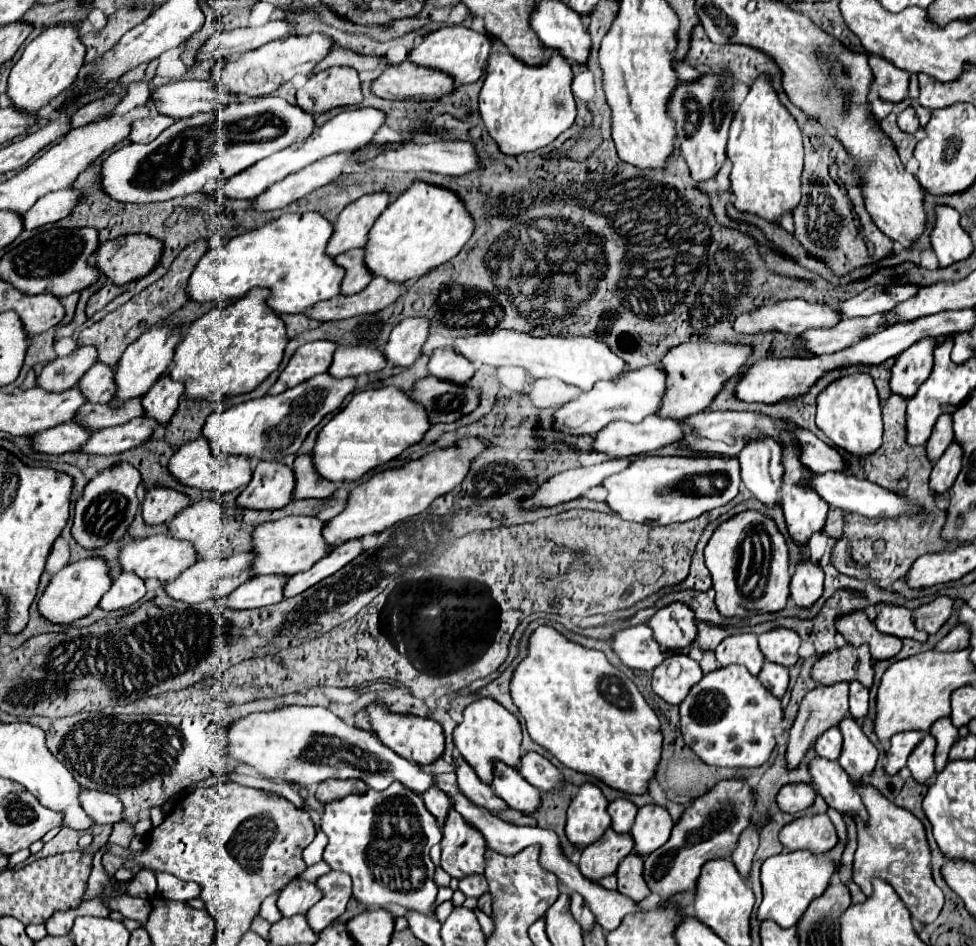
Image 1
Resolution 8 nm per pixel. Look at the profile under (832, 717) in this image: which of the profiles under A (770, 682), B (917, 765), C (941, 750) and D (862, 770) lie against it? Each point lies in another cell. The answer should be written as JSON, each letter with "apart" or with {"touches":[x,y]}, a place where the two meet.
{"A":"apart","B":"apart","C":"apart","D":{"touches":[842,720]}}

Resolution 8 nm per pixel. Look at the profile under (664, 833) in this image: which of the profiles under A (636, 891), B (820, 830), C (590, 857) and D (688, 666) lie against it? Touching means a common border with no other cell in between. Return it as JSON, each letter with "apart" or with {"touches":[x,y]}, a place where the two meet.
{"A":{"touches":[637,854]},"B":"apart","C":{"touches":[633,841]},"D":"apart"}

